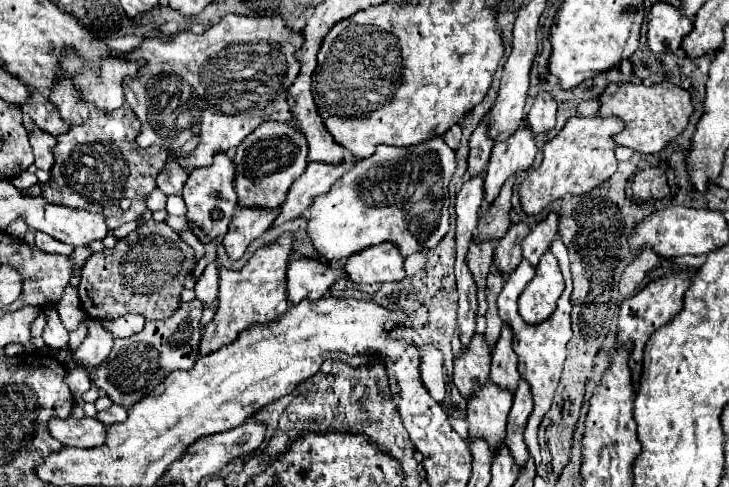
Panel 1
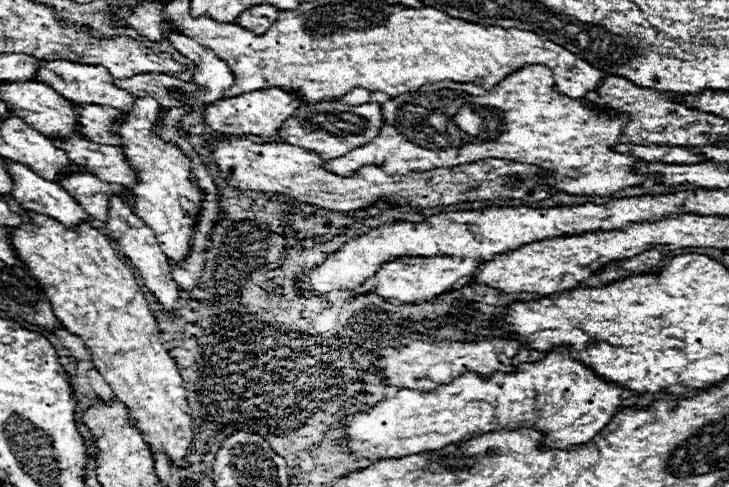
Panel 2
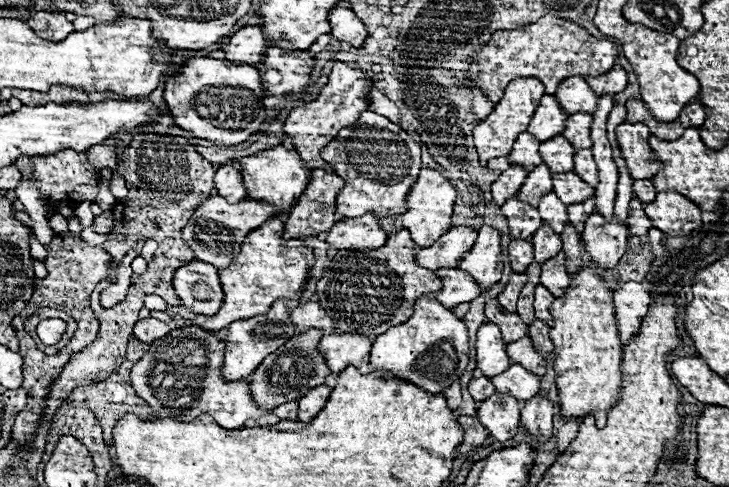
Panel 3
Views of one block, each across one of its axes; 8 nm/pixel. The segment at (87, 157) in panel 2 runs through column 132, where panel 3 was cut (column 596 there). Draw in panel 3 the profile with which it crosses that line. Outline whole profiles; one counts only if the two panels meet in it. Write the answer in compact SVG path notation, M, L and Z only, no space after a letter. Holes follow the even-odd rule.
M578 150L574 154L574 172L588 184L598 184L598 170L592 158L592 150Z

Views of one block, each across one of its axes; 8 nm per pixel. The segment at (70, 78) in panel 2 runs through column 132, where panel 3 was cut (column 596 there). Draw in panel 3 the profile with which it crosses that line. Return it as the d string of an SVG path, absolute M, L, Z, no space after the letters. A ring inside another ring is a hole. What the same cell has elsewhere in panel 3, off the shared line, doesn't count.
M570 76L558 84L556 90L556 102L560 108L568 114L572 112L588 112L592 114L596 110L598 96L588 88L588 84L580 76Z

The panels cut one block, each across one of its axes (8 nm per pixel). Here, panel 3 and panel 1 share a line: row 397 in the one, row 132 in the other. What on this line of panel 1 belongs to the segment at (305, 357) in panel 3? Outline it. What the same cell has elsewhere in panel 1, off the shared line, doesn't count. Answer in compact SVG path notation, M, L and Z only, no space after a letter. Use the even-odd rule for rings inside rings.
M260 124L252 136L236 150L236 192L240 206L262 206L276 208L284 204L290 184L306 170L308 164L308 142L296 126L288 124Z

